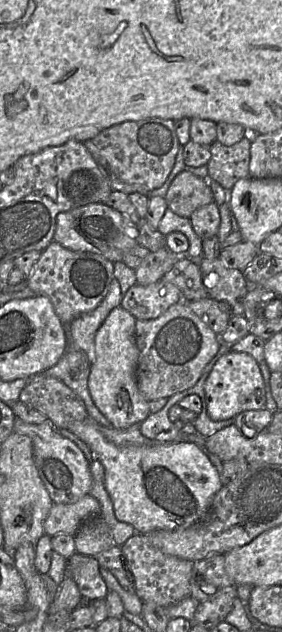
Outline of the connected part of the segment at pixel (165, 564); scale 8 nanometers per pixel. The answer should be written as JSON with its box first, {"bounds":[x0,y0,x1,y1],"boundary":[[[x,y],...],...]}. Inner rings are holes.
{"bounds":[120,533,193,608],"boundary":[[[135,533],[120,548],[133,574],[135,592],[142,602],[151,601],[166,608],[190,597],[193,561],[163,553],[140,533]]]}

